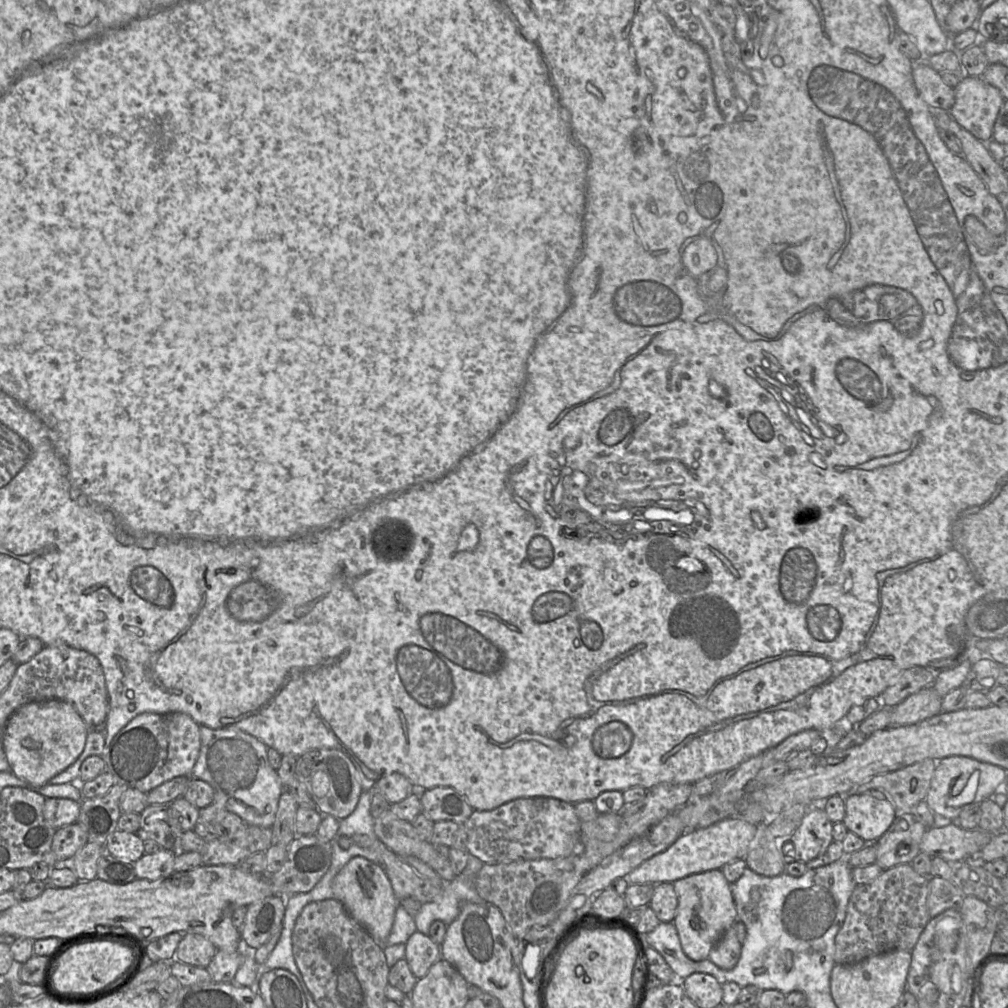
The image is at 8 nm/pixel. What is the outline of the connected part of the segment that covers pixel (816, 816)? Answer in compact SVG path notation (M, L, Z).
M821 805L812 806L782 847L785 864L807 863L821 856L834 841L833 824Z

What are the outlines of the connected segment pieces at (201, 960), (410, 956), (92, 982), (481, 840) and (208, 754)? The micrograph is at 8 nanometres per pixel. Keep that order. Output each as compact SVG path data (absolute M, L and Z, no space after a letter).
M187 933L178 944L175 959L184 964L207 968L217 951L204 936Z
M415 931L405 943L404 959L412 974L417 979L421 979L428 973L428 970L436 961L441 960L440 945L434 943L428 935Z
M111 941L88 942L66 951L56 962L50 984L60 993L87 993L101 988L120 976L133 959L132 950Z
M523 797L493 810L474 810L464 823L467 851L492 865L569 856L580 846L581 820L573 805L552 797Z
M199 725L199 732L201 747L191 776L207 782L214 789L212 805L238 815L247 825L271 828L284 788L276 770L269 764L268 747L254 736L240 730L212 729Z

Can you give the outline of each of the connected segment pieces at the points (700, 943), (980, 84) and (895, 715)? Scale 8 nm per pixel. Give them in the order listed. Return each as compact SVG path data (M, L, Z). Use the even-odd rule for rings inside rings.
M719 869L691 874L672 884L678 898L673 924L677 929L682 949L694 961L706 960L723 933L738 920L731 883Z
M963 76L954 88L955 102L950 115L983 143L993 138L993 128L1005 98L982 77Z
M927 686L892 708L891 726L911 725L939 714L943 696Z

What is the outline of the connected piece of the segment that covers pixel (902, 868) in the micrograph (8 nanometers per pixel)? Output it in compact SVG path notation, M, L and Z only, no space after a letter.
M904 863L883 870L871 882L857 885L849 899L845 920L834 939L835 963L858 963L868 957L895 950L911 952L931 919L927 908L929 879L930 876L918 874L910 863Z

